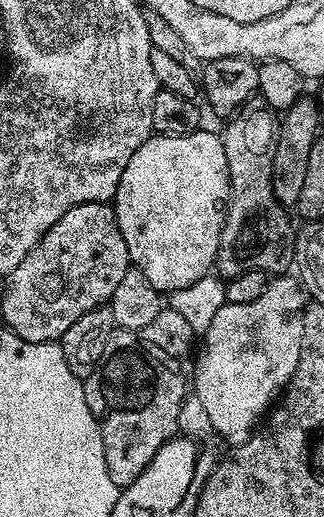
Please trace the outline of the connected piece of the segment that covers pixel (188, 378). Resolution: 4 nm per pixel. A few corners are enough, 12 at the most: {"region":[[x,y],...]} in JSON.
{"region":[[176,311],[106,336],[84,379],[112,483],[178,433],[196,335]]}

